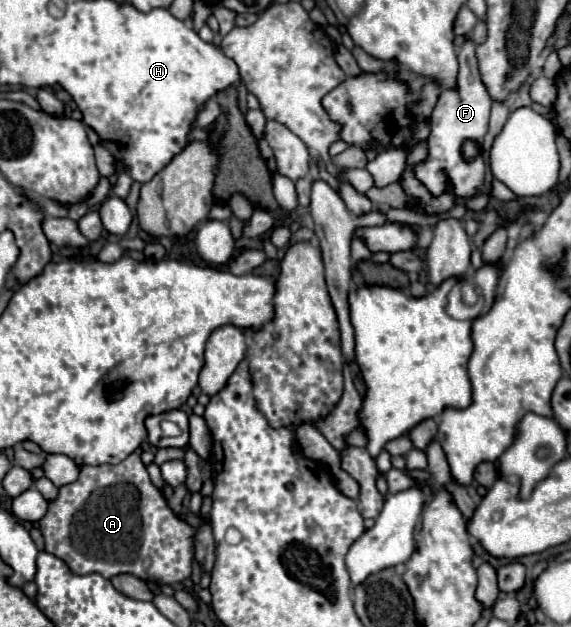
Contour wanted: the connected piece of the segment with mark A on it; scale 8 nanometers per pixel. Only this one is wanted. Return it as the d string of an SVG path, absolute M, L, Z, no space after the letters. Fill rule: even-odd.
M129 454L123 462L111 466L81 466L79 478L59 488L55 500L49 502L47 514L39 520L39 530L45 538L45 552L61 558L73 574L101 574L113 578L117 574L133 574L145 582L175 584L191 576L193 570L193 528L177 518L167 506L159 488L149 480L139 454Z

